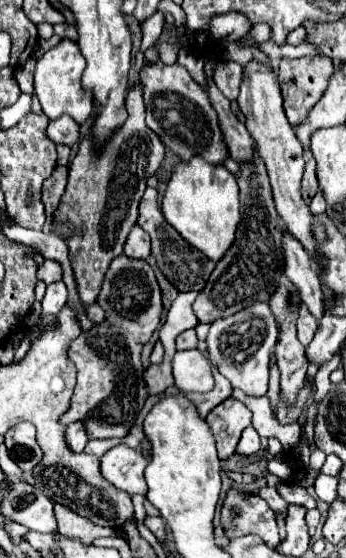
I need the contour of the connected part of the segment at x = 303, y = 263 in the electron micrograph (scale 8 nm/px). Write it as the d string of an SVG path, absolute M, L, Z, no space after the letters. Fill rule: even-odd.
M290 234L284 236L284 256L286 256L286 276L298 288L300 300L308 306L308 310L322 320L324 316L324 292L318 278L316 268L312 268L312 260L308 252L304 252L302 244L294 240Z

